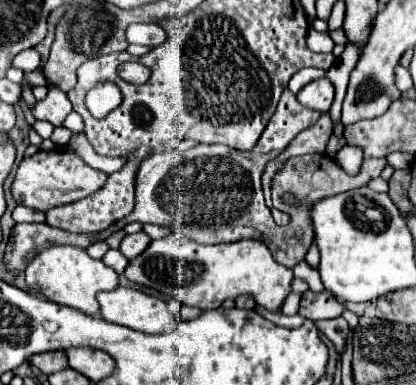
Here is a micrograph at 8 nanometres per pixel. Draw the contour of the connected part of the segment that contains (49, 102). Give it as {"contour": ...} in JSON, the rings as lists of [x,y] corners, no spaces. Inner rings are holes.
{"contour":[[[49,88],[49,94],[45,96],[45,100],[35,104],[33,116],[37,120],[47,120],[53,126],[61,126],[71,110],[73,108],[71,108],[71,102],[67,100],[65,92],[57,90],[57,88]]]}

